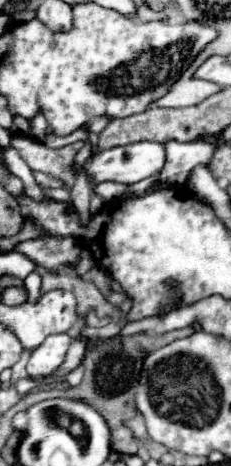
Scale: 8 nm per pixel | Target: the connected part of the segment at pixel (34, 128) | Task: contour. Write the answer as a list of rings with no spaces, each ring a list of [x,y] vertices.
[[[39,111],[33,119],[31,119],[31,135],[33,137],[37,137],[39,141],[43,141],[45,139],[45,135],[47,135],[47,121],[45,121],[45,117],[43,117],[43,113]]]

